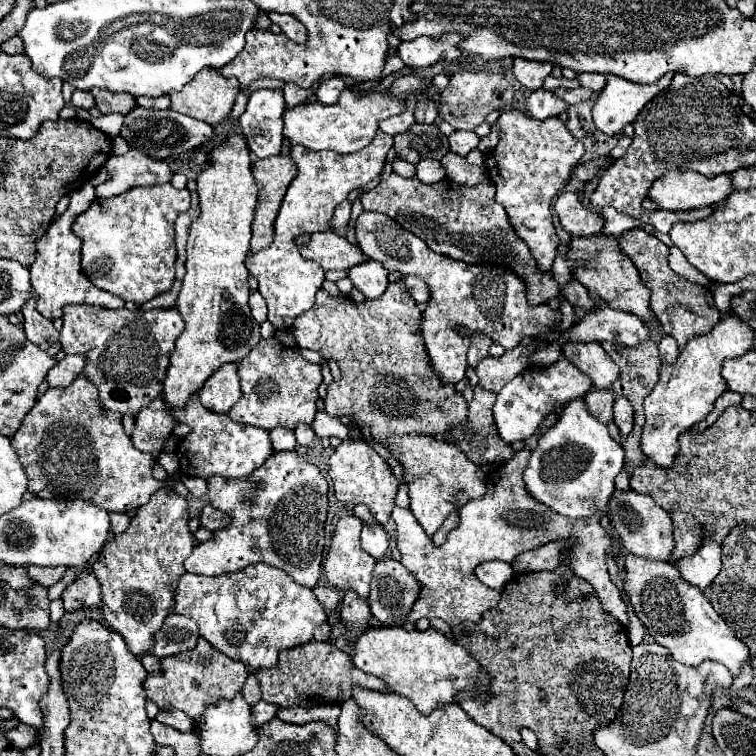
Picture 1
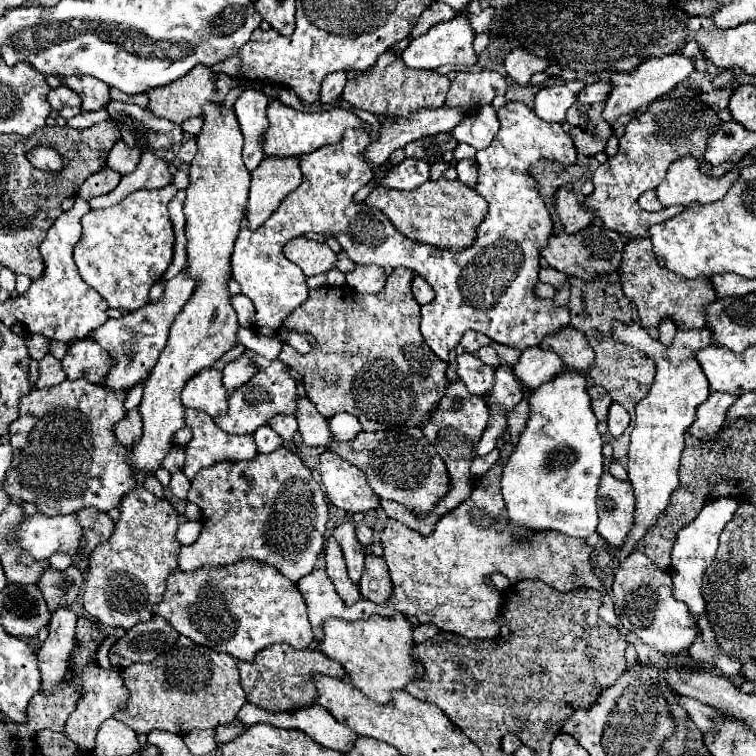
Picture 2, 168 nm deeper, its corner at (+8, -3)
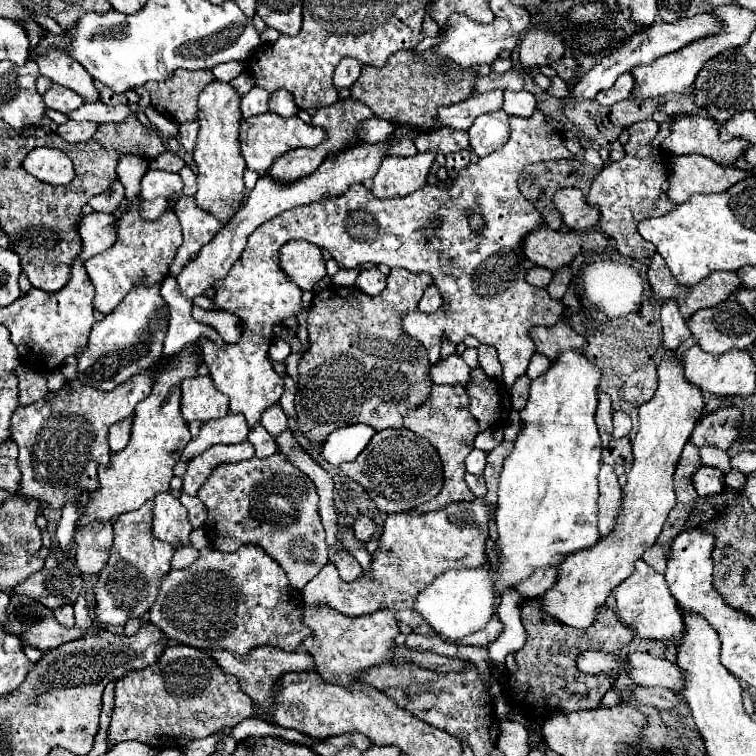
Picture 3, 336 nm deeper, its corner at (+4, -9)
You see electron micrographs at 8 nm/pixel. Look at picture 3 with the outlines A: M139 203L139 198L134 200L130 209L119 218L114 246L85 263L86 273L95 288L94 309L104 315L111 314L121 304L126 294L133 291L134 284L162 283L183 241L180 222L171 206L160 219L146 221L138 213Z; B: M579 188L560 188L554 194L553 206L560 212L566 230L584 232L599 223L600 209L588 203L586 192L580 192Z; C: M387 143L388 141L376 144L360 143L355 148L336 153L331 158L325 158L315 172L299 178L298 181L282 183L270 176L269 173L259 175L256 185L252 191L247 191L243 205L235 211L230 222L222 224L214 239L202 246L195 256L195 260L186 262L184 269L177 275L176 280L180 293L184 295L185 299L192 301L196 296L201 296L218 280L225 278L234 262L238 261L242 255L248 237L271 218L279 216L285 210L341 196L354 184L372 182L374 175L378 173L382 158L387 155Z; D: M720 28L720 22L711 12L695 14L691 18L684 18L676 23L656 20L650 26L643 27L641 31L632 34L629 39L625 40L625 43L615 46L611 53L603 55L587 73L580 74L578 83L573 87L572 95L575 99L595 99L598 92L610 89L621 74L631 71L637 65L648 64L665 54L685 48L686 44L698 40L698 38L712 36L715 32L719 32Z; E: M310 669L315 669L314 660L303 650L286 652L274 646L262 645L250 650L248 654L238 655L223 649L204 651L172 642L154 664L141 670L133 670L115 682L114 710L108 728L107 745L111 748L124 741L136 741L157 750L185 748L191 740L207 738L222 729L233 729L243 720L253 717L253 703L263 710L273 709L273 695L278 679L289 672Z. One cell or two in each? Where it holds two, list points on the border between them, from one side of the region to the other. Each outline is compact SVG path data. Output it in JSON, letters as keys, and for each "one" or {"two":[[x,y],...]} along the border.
{"A":"one","B":"one","C":"one","D":"one","E":{"two":[[207,651],[225,673],[231,674],[237,679],[239,687],[253,702]]}}

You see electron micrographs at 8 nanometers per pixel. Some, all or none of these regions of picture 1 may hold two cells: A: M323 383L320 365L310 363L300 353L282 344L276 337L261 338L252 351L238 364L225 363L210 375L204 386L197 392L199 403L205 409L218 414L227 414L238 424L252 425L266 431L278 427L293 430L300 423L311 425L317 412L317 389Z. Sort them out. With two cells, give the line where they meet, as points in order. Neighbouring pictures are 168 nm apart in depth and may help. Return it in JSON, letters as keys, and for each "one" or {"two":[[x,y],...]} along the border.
{"A":{"two":[[237,364],[237,376],[242,394],[227,413]]}}

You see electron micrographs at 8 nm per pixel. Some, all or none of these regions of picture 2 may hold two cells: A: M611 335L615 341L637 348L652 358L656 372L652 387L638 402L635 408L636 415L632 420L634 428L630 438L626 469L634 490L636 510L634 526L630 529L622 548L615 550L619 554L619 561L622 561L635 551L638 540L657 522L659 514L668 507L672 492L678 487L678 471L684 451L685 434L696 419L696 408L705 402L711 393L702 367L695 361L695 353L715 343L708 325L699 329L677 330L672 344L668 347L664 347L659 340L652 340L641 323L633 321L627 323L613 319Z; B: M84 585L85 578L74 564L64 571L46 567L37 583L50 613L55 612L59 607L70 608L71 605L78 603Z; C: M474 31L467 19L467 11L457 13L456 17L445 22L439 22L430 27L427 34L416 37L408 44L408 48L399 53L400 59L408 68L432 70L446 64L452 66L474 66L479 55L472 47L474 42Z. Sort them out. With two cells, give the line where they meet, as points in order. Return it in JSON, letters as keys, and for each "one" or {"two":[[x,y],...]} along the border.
{"A":"one","B":"one","C":"one"}

